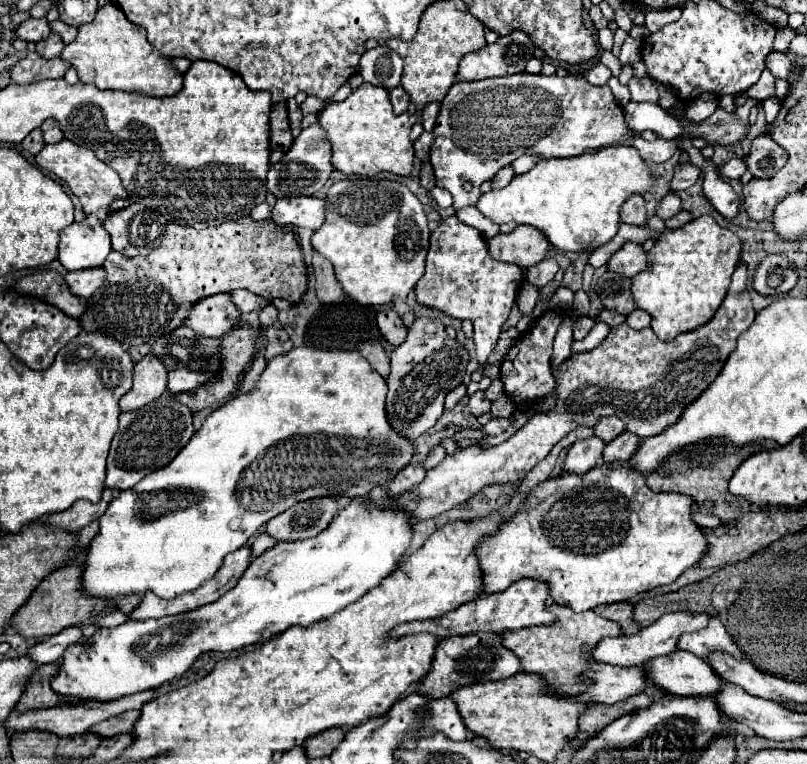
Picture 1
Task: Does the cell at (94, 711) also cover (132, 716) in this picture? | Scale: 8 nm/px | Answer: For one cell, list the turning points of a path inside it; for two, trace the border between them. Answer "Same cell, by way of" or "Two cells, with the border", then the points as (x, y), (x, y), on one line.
Two cells, with the border (90, 731), (93, 727), (96, 727), (96, 724), (104, 723), (104, 720), (108, 720), (108, 718), (119, 716), (128, 710), (141, 710)

